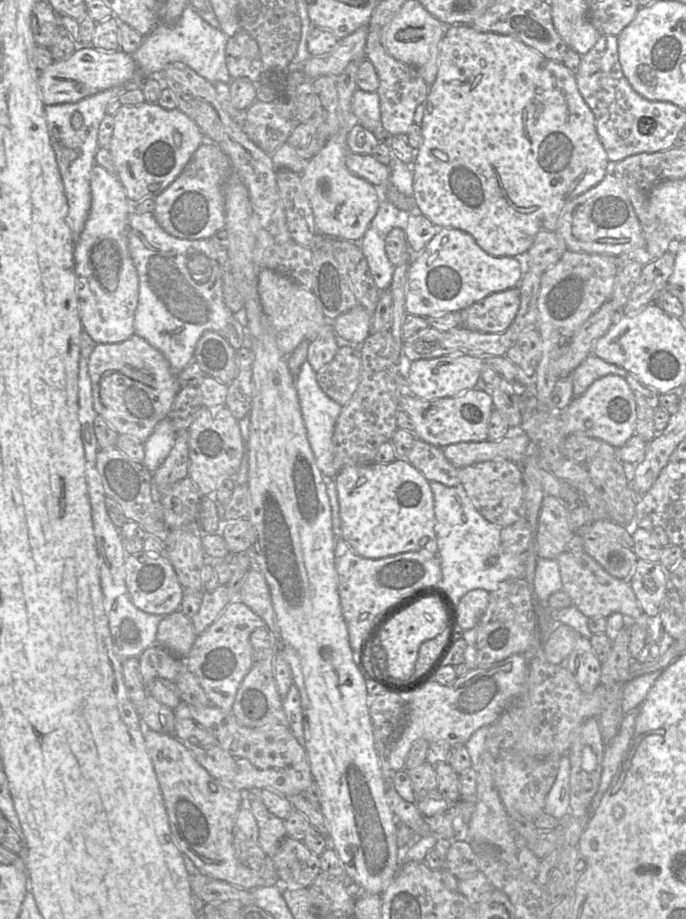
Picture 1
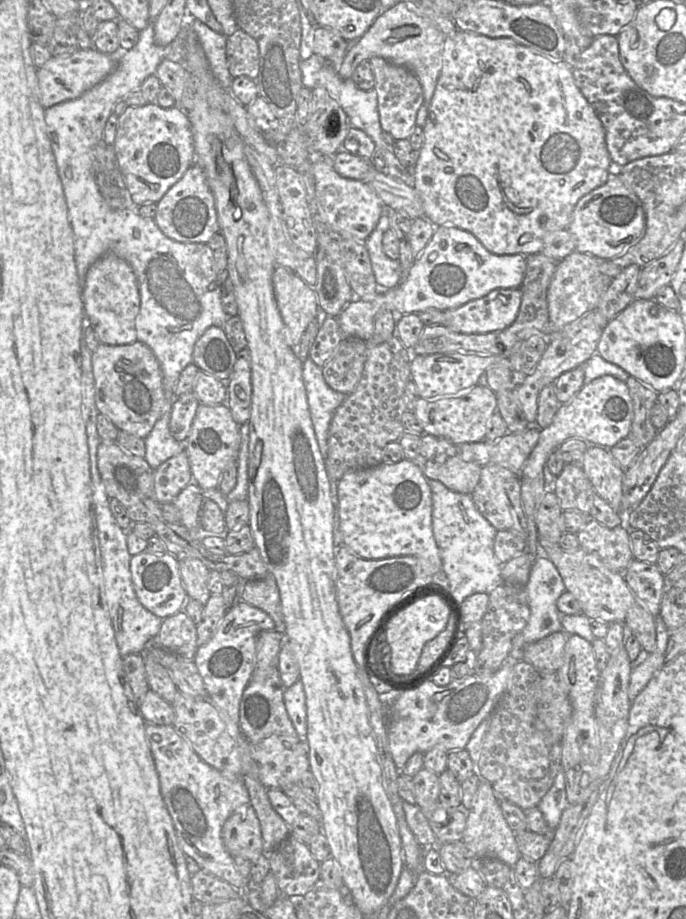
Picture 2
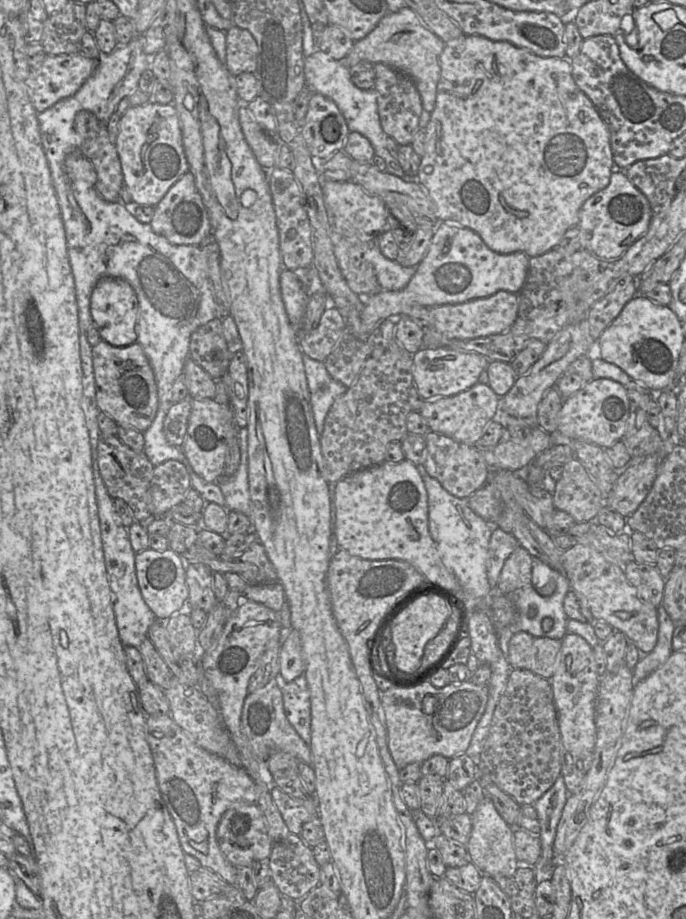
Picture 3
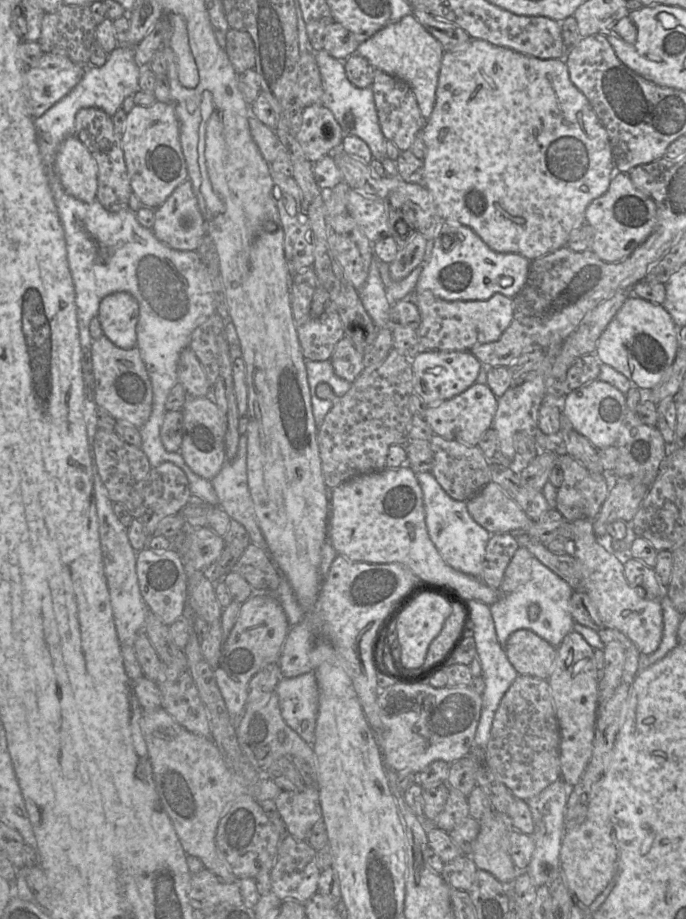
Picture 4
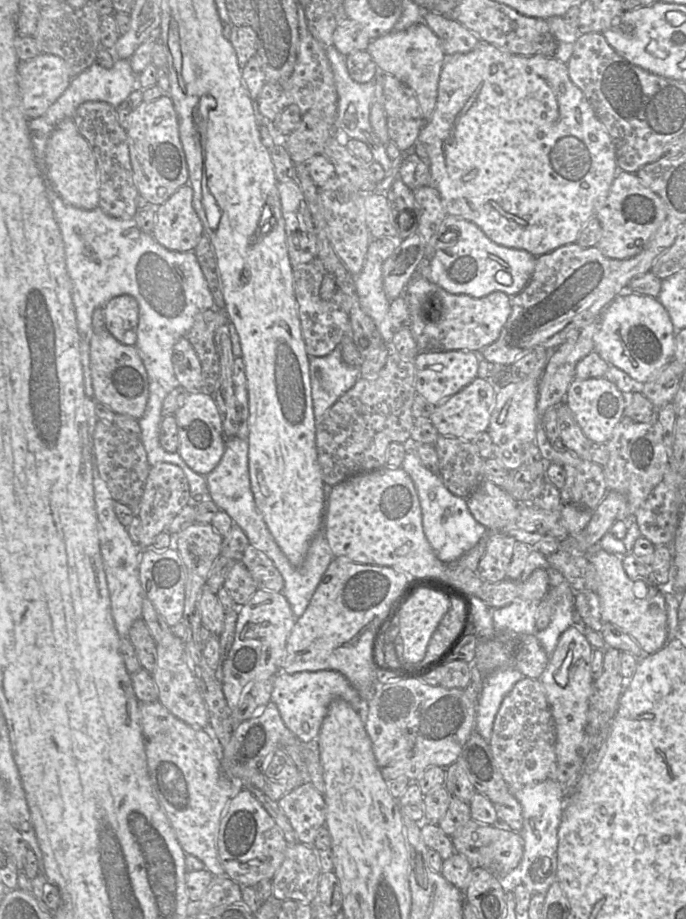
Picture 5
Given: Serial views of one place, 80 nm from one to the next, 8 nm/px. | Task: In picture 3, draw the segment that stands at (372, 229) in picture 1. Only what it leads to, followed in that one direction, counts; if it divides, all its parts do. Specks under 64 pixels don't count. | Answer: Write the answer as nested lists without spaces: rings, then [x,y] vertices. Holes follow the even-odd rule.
[[[379,239],[371,244],[371,257],[381,290],[399,291],[405,288],[414,276],[417,267],[404,267],[396,260],[386,258],[380,250]]]

